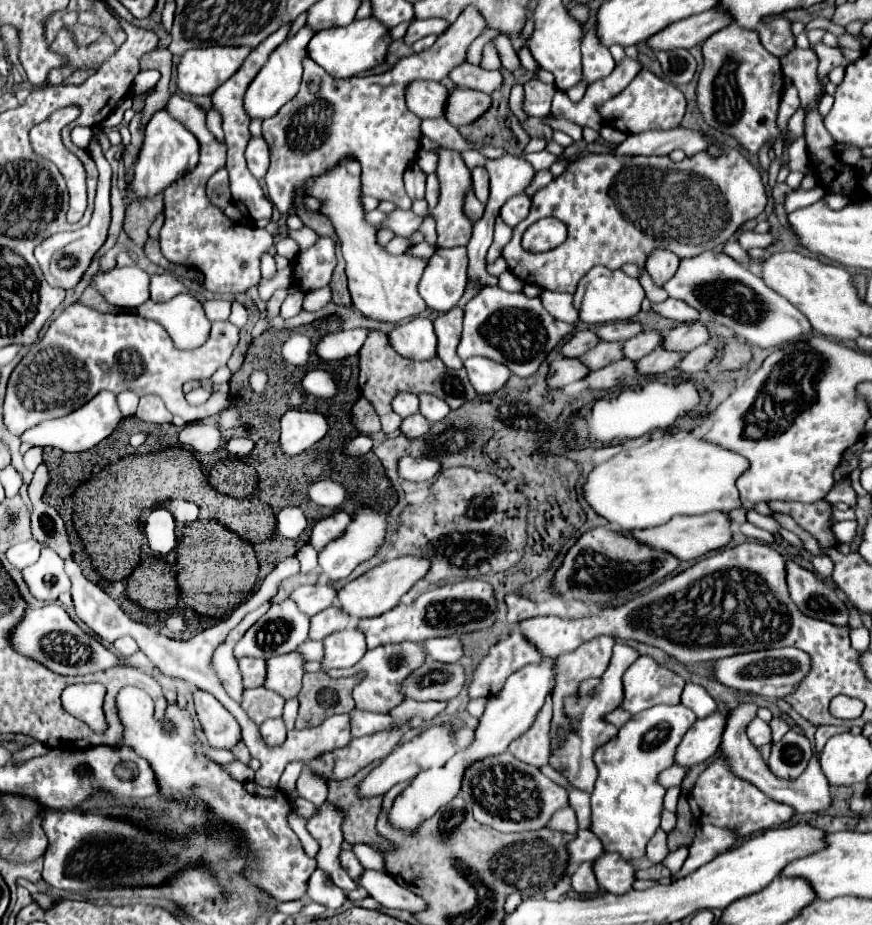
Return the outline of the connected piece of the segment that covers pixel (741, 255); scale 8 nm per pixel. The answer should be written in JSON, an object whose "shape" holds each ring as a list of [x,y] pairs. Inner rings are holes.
{"shape":[[[728,241],[726,245],[724,245],[724,253],[726,255],[730,255],[730,257],[734,257],[738,263],[744,263],[744,265],[748,265],[750,263],[750,255],[748,255],[748,251],[744,251],[736,241]]]}

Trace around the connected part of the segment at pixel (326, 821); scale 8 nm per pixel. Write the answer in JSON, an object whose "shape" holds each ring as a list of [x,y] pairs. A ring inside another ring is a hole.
{"shape":[[[326,801],[324,805],[318,807],[318,815],[308,821],[308,831],[320,843],[320,851],[316,855],[318,867],[328,873],[330,881],[336,887],[350,891],[352,879],[340,867],[340,861],[338,861],[340,845],[344,841],[340,833],[340,825],[342,825],[342,813],[338,813],[338,809]]]}

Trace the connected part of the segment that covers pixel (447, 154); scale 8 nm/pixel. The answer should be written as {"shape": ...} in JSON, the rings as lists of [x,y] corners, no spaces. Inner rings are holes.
{"shape":[[[422,137],[420,143],[424,149],[434,149],[440,155],[438,161],[438,181],[440,181],[440,201],[438,205],[430,211],[432,217],[436,219],[436,231],[438,231],[438,247],[458,247],[458,245],[468,245],[470,241],[470,233],[472,233],[472,219],[464,213],[464,199],[468,195],[468,191],[472,189],[472,175],[470,169],[464,165],[460,153],[454,151],[446,151],[446,149],[438,149],[438,145],[434,145],[434,141],[426,141],[426,137]]]}

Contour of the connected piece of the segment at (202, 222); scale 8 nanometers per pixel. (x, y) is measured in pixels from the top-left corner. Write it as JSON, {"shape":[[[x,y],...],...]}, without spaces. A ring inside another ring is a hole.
{"shape":[[[170,95],[164,109],[170,109],[168,113],[182,125],[194,127],[194,137],[200,143],[200,163],[196,165],[194,171],[188,173],[188,177],[182,177],[182,181],[176,181],[164,193],[164,217],[166,219],[160,231],[162,255],[168,261],[202,271],[206,277],[206,289],[212,293],[242,293],[260,281],[262,253],[274,247],[279,255],[291,261],[297,256],[299,246],[289,237],[284,238],[283,243],[274,243],[268,231],[262,231],[260,227],[242,227],[240,223],[228,219],[218,207],[214,207],[208,201],[204,187],[206,187],[208,177],[216,173],[220,167],[224,167],[226,145],[214,139],[214,135],[206,127],[206,113],[200,111],[198,105],[194,105],[192,101],[180,95]]]}

